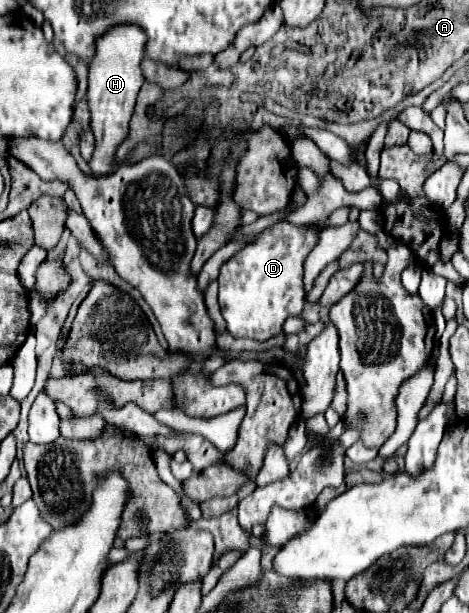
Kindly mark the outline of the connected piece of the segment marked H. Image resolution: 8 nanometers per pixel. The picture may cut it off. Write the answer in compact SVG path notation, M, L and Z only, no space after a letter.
M115 26L97 40L97 54L95 54L93 64L89 66L89 86L87 86L87 104L89 104L89 112L91 112L91 132L95 136L95 148L93 148L93 156L89 160L89 168L97 176L105 176L107 172L113 172L117 168L115 152L117 152L119 144L129 134L129 122L133 116L135 98L137 98L137 92L143 84L139 64L145 56L145 42L147 42L145 32L139 26Z

